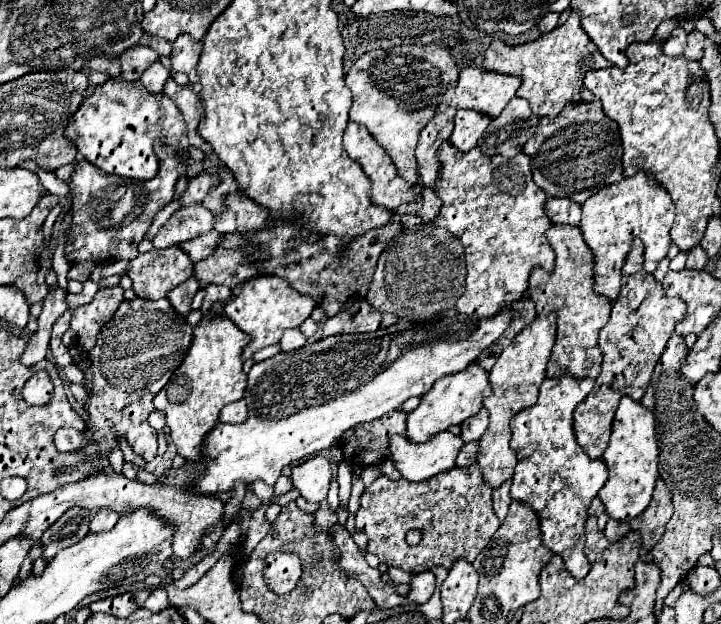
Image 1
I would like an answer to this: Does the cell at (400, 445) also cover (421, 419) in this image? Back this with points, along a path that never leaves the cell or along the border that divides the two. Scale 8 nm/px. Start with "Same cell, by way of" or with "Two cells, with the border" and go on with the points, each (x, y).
Two cells, with the border (406, 435), (413, 442), (422, 444), (430, 439), (431, 436), (447, 431)

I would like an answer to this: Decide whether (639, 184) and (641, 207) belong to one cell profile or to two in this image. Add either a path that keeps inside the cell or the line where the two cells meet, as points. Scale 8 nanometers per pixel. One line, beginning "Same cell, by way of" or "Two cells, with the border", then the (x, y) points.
Same cell, by way of (644, 196)

